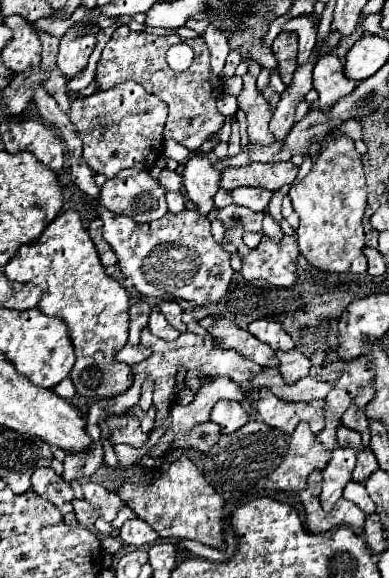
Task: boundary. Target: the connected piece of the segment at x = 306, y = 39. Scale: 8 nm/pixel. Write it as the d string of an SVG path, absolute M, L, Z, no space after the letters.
M292 18L292 20L286 24L286 28L298 32L298 38L300 38L300 48L298 48L298 66L302 66L304 60L312 54L312 48L314 48L314 44L316 44L318 28L316 28L316 24L314 24L312 18L308 18L308 20Z

